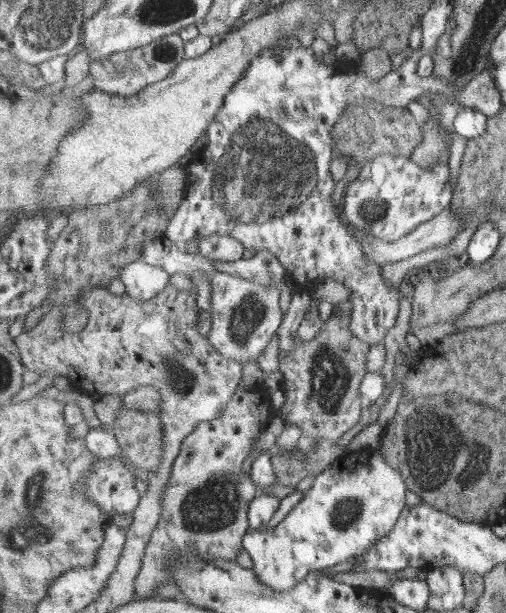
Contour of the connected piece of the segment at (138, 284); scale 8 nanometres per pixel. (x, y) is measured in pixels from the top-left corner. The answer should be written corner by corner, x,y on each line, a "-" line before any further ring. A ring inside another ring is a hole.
141,260
127,264
121,270
120,279
126,292
141,302
157,297
172,284
169,274
163,267
147,264

